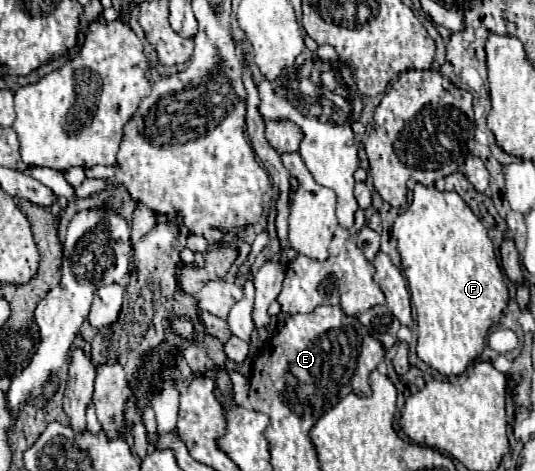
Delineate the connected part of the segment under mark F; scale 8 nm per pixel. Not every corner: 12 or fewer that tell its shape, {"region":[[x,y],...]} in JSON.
{"region":[[415,184],[393,224],[417,356],[463,374],[509,300],[457,192]]}

